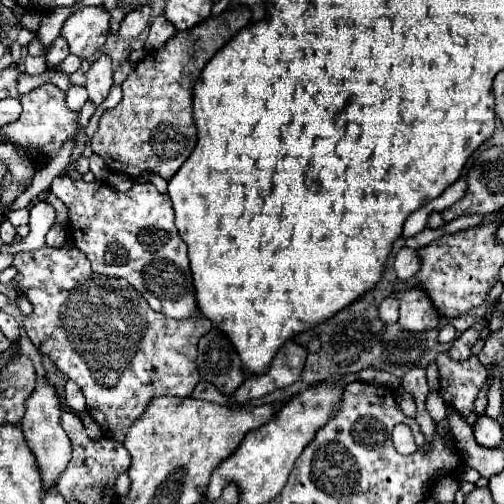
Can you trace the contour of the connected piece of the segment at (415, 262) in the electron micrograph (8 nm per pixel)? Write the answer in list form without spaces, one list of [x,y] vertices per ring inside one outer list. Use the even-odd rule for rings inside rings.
[[[401,248],[401,250],[397,252],[397,256],[395,256],[393,268],[395,268],[397,278],[411,278],[411,276],[419,270],[419,256],[417,256],[417,250]]]

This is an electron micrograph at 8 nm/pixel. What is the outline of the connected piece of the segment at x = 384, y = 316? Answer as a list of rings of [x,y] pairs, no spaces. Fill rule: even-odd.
[[[385,298],[381,302],[381,306],[379,306],[379,320],[383,324],[395,324],[397,322],[397,316],[399,316],[397,310],[399,310],[397,308],[397,300],[395,298]]]

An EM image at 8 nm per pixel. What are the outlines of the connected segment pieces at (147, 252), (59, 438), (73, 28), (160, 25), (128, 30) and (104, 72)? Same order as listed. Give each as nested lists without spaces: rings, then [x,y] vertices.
[[[57,176],[51,192],[69,208],[73,244],[89,258],[97,274],[125,278],[155,312],[169,318],[201,316],[187,260],[187,244],[175,228],[169,194],[161,194],[153,184],[133,184],[131,190],[117,192],[107,182],[95,180],[87,184],[69,176]]]
[[[39,380],[33,394],[25,402],[25,416],[19,422],[19,428],[25,436],[27,446],[31,448],[33,456],[37,458],[45,492],[47,492],[47,488],[53,488],[57,484],[57,478],[63,474],[63,470],[71,458],[71,442],[59,424],[59,416],[61,416],[61,408],[59,408],[55,388],[51,384],[47,384],[45,380]]]
[[[101,6],[77,8],[61,28],[61,38],[65,38],[65,42],[69,44],[69,52],[79,58],[91,58],[105,44],[107,36],[109,36],[109,12],[103,10]]]
[[[161,14],[157,16],[151,24],[149,24],[149,34],[145,40],[145,50],[147,52],[155,52],[159,50],[169,38],[173,38],[177,34],[175,26],[171,22],[167,22],[167,18]]]
[[[143,6],[139,10],[133,10],[121,22],[119,40],[133,40],[133,38],[137,38],[147,28],[149,20],[151,20],[151,8],[149,6]]]
[[[101,54],[89,68],[87,72],[87,92],[89,100],[93,100],[97,106],[105,100],[109,88],[113,84],[113,68],[111,68],[111,58],[107,54]]]

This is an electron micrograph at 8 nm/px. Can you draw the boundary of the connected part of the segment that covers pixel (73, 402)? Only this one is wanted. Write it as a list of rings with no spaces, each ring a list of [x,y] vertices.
[[[67,380],[65,384],[65,404],[75,412],[83,412],[85,410],[85,398],[83,398],[83,392],[79,390],[79,386],[75,386],[75,382]]]

